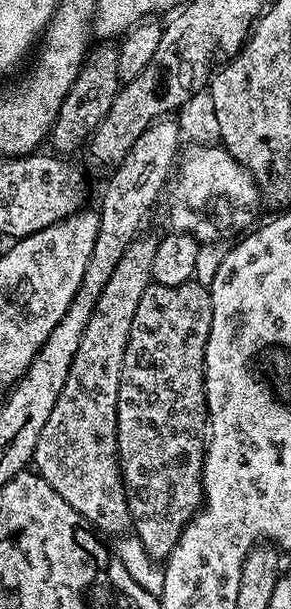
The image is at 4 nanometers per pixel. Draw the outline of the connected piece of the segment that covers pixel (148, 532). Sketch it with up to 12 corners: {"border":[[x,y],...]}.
{"border":[[209,289],[140,296],[118,393],[133,533],[202,509]]}

